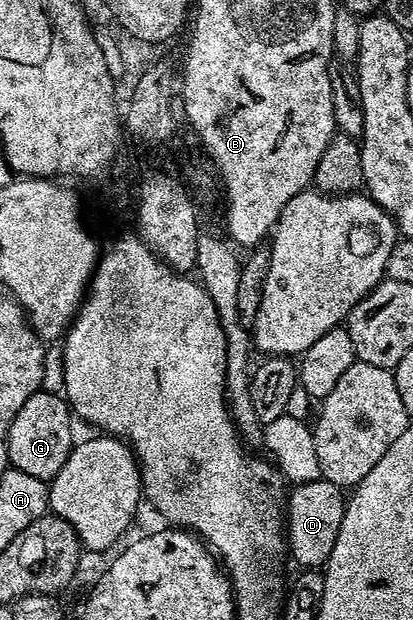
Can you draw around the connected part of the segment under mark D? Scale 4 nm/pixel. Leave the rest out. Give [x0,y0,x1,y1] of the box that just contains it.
[286,480,347,567]

